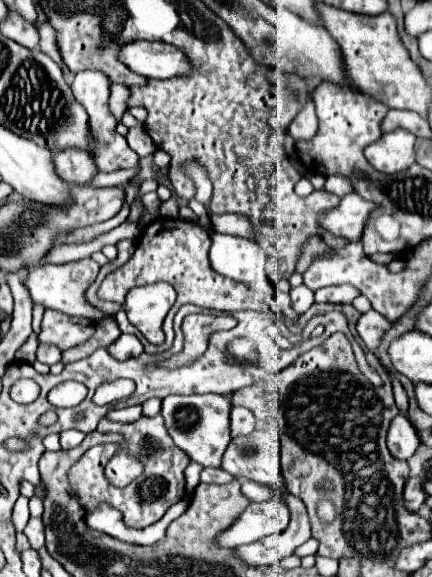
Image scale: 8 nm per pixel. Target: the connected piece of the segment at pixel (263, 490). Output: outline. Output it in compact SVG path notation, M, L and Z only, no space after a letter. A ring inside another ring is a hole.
M246 480L242 484L242 492L244 496L248 496L248 500L268 500L274 496L274 488L270 488L268 484L252 482L252 480Z

